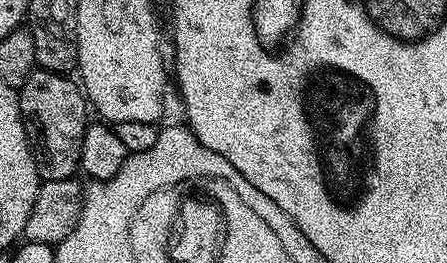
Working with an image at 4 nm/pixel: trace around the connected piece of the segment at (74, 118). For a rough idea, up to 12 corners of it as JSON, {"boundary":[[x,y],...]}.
{"boundary":[[36,68],[18,90],[43,181],[80,172],[89,102]]}

